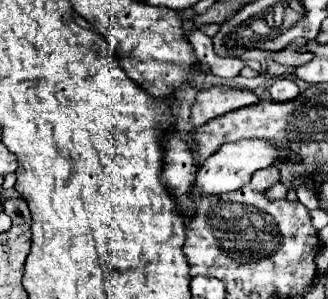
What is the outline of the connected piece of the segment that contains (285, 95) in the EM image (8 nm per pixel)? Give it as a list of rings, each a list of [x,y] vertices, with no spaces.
[[[278,78],[272,82],[272,86],[268,88],[270,92],[270,98],[272,102],[290,102],[298,96],[298,86],[294,80],[288,80],[288,78]]]

